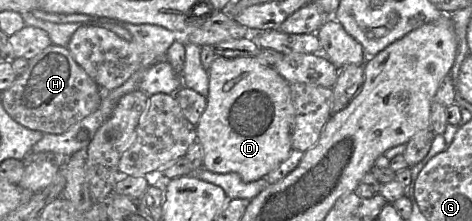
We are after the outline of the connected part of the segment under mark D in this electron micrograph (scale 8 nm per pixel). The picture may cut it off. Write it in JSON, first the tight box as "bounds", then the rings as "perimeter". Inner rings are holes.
{"bounds":[196,56,295,183],"perimeter":[[[216,56],[207,73],[207,105],[196,125],[197,141],[203,148],[203,167],[214,173],[237,173],[247,183],[265,178],[293,150],[291,135],[295,109],[290,83],[273,66],[260,62],[256,57]]]}

